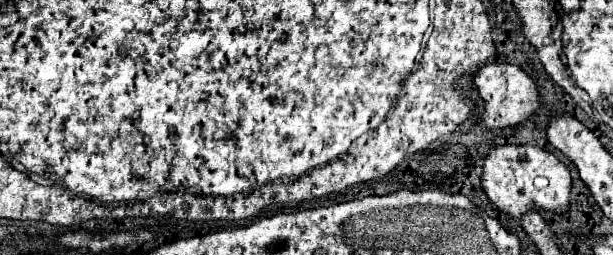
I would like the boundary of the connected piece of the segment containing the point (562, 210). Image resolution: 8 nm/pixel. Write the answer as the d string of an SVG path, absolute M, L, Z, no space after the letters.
M505 144L493 148L483 162L481 186L489 200L505 214L521 220L523 214L531 212L533 206L539 210L549 210L557 216L567 216L571 206L571 172L557 160L551 152L545 152L537 146L517 146Z

